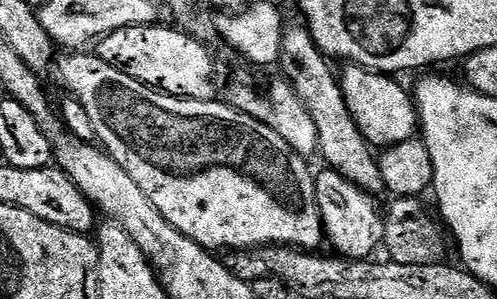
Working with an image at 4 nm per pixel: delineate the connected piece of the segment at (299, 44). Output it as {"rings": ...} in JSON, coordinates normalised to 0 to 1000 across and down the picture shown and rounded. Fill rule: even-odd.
{"rings":[[[614,74],[573,80],[567,107],[563,227],[567,224],[569,244],[575,247],[569,251],[573,274],[592,294],[604,338],[620,365],[628,411],[636,418],[644,532],[656,542],[650,548],[662,569],[684,579],[724,632],[746,645],[775,642],[777,622],[761,548],[763,522],[732,458],[732,445],[716,431],[716,405],[708,405],[708,378],[700,378],[682,254],[664,221],[666,201],[636,151]]]}

